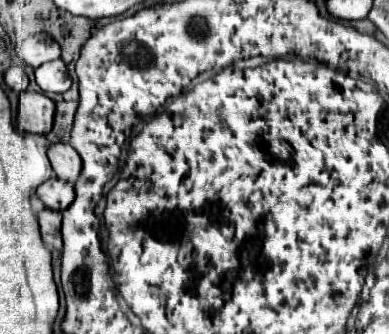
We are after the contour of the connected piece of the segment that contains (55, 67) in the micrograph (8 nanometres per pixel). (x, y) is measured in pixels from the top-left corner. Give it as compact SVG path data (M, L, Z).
M58 58L54 62L46 62L42 66L38 66L34 70L36 74L36 84L42 88L42 92L66 92L72 84L70 76L68 76L68 70L66 70L66 64Z

